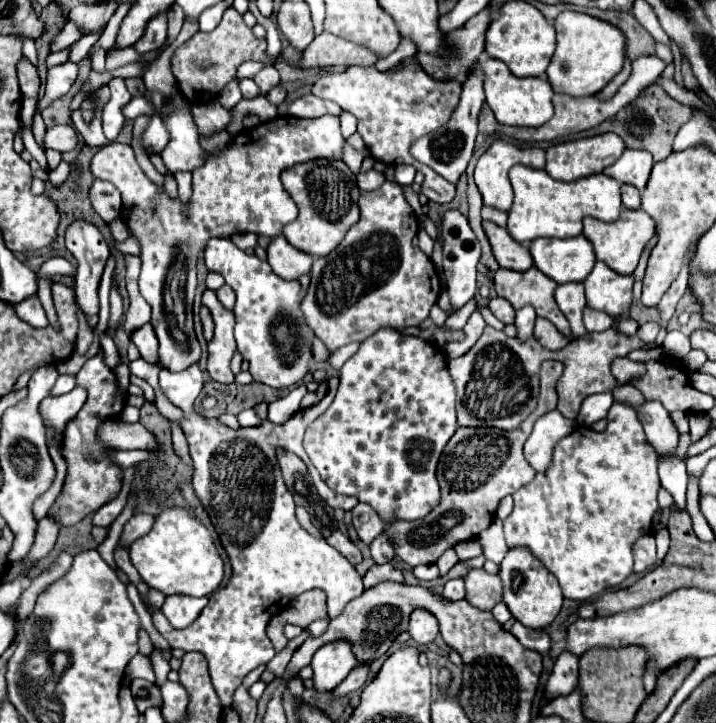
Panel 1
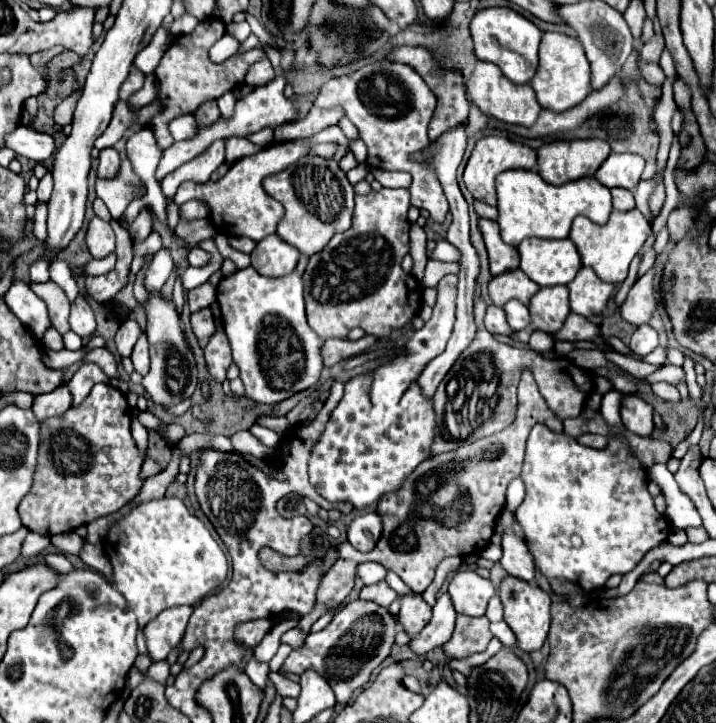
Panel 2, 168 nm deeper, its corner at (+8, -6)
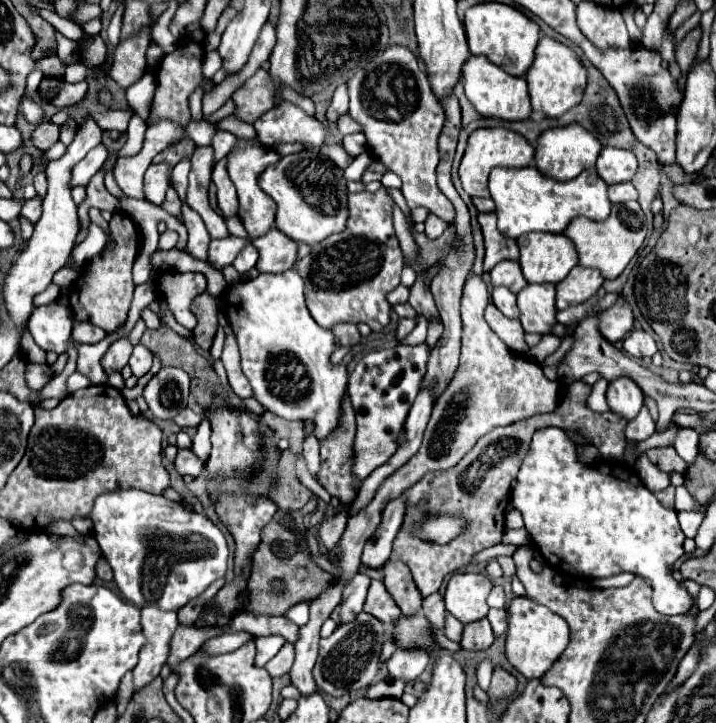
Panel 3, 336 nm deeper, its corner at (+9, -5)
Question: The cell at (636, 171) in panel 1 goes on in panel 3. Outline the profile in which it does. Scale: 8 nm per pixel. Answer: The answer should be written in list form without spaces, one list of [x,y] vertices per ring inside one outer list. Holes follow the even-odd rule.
[[[607,147],[597,159],[597,173],[607,185],[631,181],[637,173],[637,157],[631,151]]]

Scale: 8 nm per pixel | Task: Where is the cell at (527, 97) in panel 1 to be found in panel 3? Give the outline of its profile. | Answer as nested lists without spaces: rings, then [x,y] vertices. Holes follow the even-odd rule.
[[[473,55],[467,59],[463,67],[463,85],[465,95],[473,103],[473,107],[483,117],[501,117],[505,121],[523,121],[531,115],[531,99],[527,93],[527,81],[523,77],[513,77],[505,73],[501,67],[493,65],[487,57]]]

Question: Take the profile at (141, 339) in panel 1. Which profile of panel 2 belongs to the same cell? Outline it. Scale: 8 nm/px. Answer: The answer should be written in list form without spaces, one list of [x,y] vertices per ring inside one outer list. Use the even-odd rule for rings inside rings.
[[[142,334],[134,346],[134,352],[132,352],[132,362],[134,362],[134,370],[142,376],[146,376],[148,368],[150,368],[150,356],[148,356],[148,340],[146,340],[146,334]]]

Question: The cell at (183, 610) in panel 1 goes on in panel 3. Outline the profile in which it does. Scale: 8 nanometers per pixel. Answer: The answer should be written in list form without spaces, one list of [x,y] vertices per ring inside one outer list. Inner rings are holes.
[[[141,609],[141,627],[147,637],[139,653],[139,663],[133,669],[135,691],[151,683],[169,655],[169,643],[179,627],[175,611],[161,611],[161,609]]]

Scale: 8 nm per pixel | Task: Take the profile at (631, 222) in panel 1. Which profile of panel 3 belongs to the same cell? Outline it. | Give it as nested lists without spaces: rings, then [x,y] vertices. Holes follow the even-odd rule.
[[[637,201],[611,205],[611,215],[605,221],[591,221],[585,217],[577,217],[565,229],[565,235],[573,241],[579,253],[579,265],[599,269],[605,279],[617,279],[629,261],[637,255],[639,247],[647,237],[645,229],[645,215]]]

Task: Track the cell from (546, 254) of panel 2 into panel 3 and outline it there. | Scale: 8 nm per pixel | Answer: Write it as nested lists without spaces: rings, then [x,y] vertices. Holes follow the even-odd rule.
[[[525,233],[517,239],[521,249],[521,271],[527,283],[559,283],[563,281],[569,271],[579,263],[575,245],[565,235],[551,235],[551,233]]]

